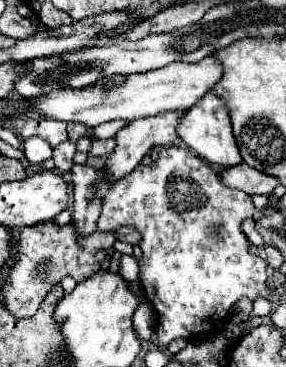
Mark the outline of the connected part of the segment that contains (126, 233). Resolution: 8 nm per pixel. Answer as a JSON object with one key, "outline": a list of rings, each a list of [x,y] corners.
{"outline":[[[119,227],[115,231],[115,235],[117,235],[119,241],[129,243],[129,245],[139,245],[141,243],[141,233],[135,227]]]}

